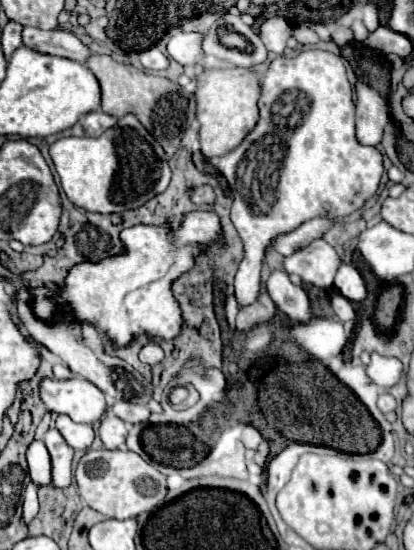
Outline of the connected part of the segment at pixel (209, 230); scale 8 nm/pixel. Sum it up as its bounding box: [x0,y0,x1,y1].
[28,210,224,348]

